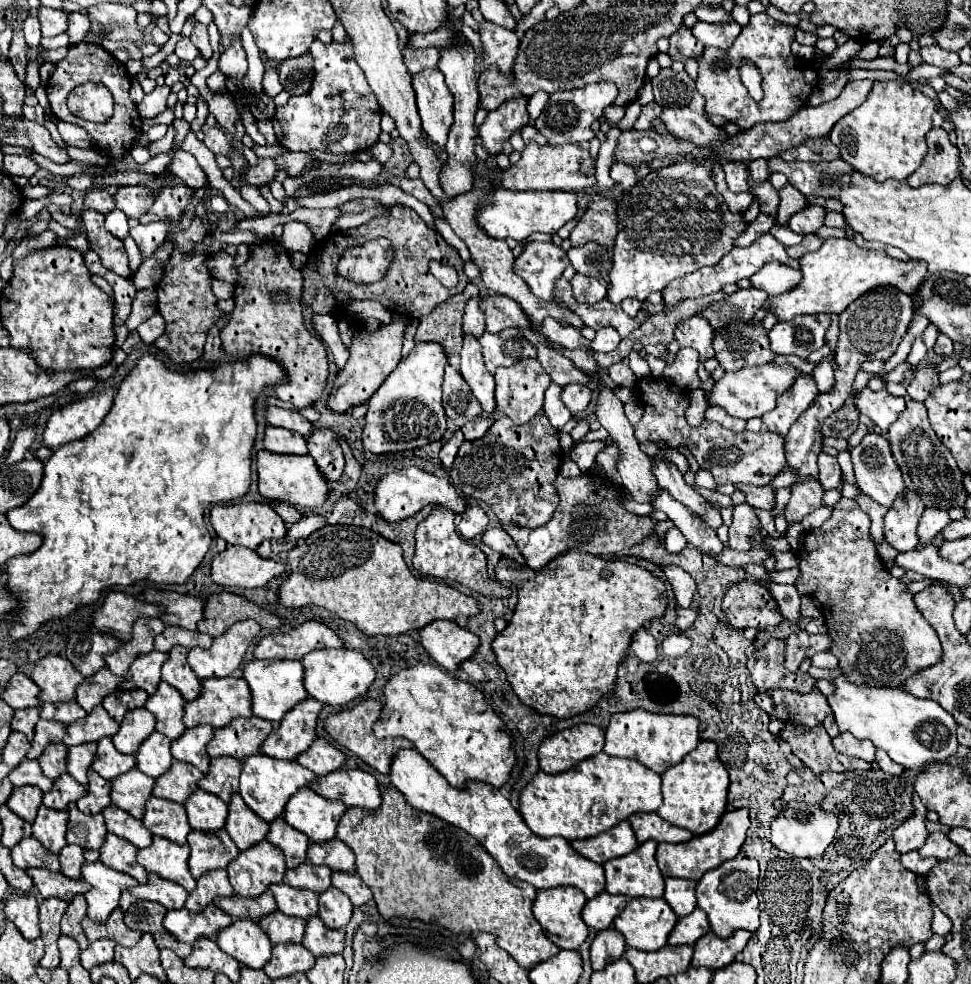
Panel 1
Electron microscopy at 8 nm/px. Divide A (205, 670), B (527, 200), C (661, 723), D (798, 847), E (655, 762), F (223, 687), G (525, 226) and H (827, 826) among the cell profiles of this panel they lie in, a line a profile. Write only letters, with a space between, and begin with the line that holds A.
A
B G
C E
D H
F

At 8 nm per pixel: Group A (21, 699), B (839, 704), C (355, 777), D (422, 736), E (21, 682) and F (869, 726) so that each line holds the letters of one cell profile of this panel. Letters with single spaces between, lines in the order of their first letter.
A E
B F
C
D

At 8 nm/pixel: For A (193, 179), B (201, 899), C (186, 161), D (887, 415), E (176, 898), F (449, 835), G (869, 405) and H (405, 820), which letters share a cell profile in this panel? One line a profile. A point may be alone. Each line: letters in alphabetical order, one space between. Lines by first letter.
A C
B
D G
E
F H

